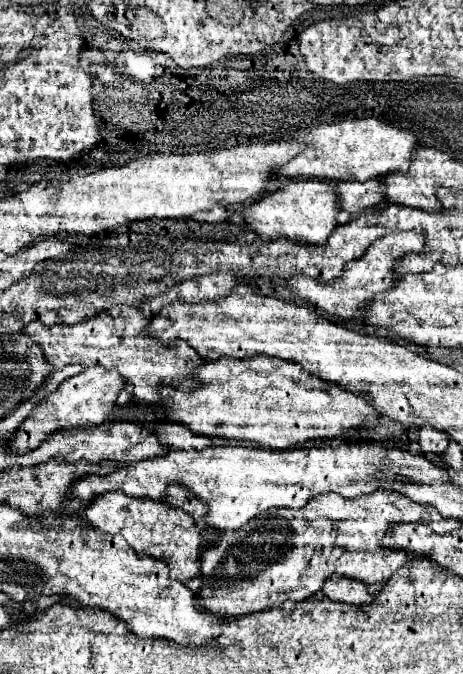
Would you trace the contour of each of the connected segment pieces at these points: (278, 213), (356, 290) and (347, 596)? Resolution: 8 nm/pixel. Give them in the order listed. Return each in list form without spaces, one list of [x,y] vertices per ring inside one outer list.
[[[302,180],[302,182],[290,182],[284,188],[266,194],[260,202],[250,204],[242,212],[242,220],[264,240],[290,238],[290,240],[304,240],[308,244],[324,244],[326,238],[338,226],[336,222],[338,212],[340,204],[330,184],[320,180]]]
[[[412,231],[388,234],[384,238],[378,238],[358,262],[348,264],[342,278],[336,278],[332,282],[318,282],[318,280],[306,278],[306,276],[292,276],[288,280],[288,288],[292,294],[308,300],[314,306],[314,310],[318,310],[322,314],[336,314],[338,318],[350,320],[366,310],[368,302],[374,298],[374,294],[380,288],[382,290],[392,288],[400,280],[400,276],[396,276],[392,272],[396,258],[400,258],[402,254],[408,254],[408,252],[420,254],[422,250],[424,250],[424,236],[422,234],[416,234]]]
[[[332,576],[324,582],[324,596],[330,600],[340,600],[346,604],[370,604],[374,596],[368,592],[366,584],[348,576]]]

